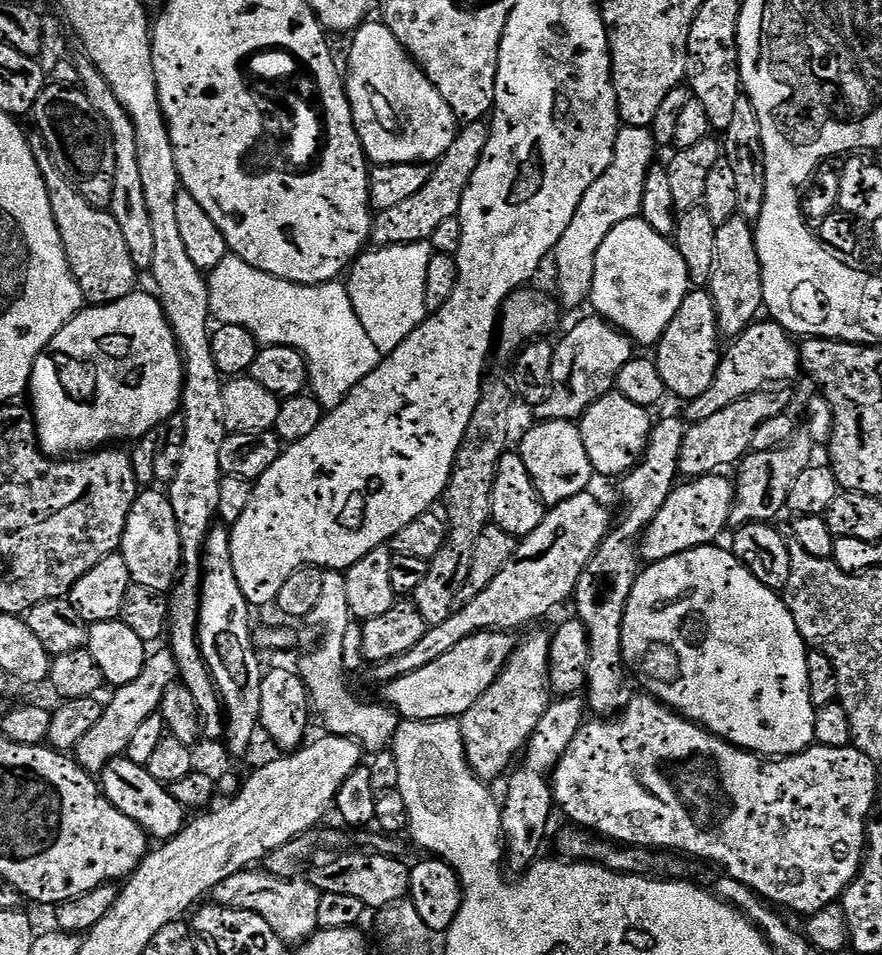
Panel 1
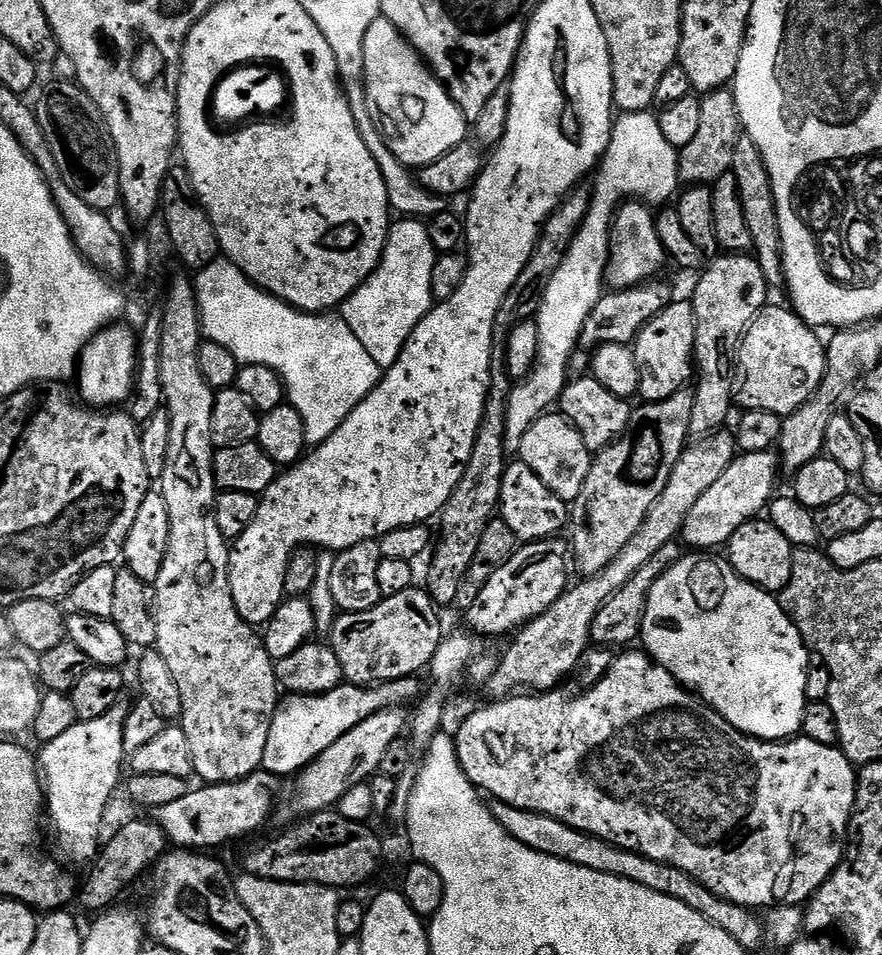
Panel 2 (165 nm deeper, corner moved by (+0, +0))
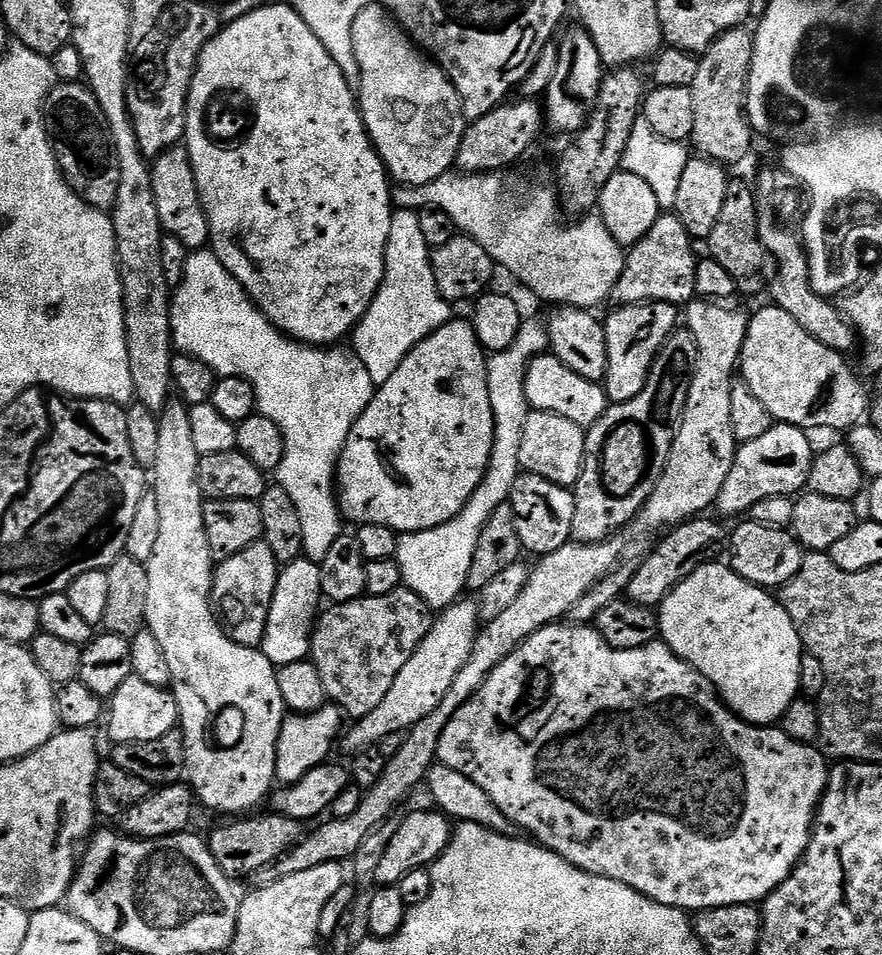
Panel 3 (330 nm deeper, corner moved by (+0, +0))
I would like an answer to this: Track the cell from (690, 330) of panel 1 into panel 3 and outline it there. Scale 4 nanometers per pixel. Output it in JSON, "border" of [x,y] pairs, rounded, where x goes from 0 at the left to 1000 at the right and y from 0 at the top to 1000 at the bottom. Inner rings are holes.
{"border":[[[709,318],[700,321],[684,336],[689,368],[689,386],[683,399],[694,423],[714,421],[735,399],[739,381],[748,364],[769,342],[769,323],[764,318]]]}

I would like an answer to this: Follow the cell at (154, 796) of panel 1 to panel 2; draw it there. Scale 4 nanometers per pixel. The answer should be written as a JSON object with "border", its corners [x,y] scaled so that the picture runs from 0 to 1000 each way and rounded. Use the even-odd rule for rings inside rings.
{"border":[[[291,806],[278,817],[260,821],[219,824],[202,840],[176,847],[175,857],[204,890],[245,890],[262,880],[272,880],[280,871],[290,870],[302,859],[317,829],[319,814]]]}

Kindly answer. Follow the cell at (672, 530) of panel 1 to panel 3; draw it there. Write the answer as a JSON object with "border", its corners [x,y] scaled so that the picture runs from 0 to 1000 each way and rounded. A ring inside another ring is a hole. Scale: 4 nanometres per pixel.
{"border":[[[880,442],[872,452],[864,454],[864,459],[855,459],[855,463],[839,465],[834,471],[832,488],[828,496],[823,496],[823,509],[819,509],[811,526],[811,531],[816,532],[815,539],[842,541],[868,521],[901,520],[915,508],[921,491],[923,468],[921,469],[920,463],[916,462],[916,457],[917,453],[913,449]]]}

